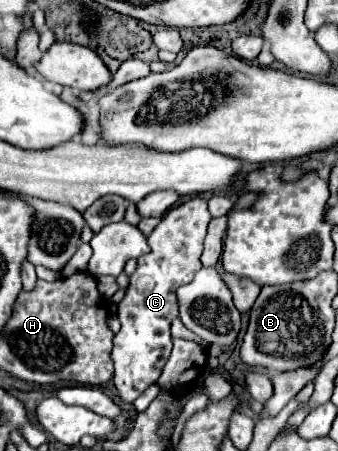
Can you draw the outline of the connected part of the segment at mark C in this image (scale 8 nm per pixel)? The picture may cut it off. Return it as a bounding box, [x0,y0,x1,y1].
[112,198,210,402]

